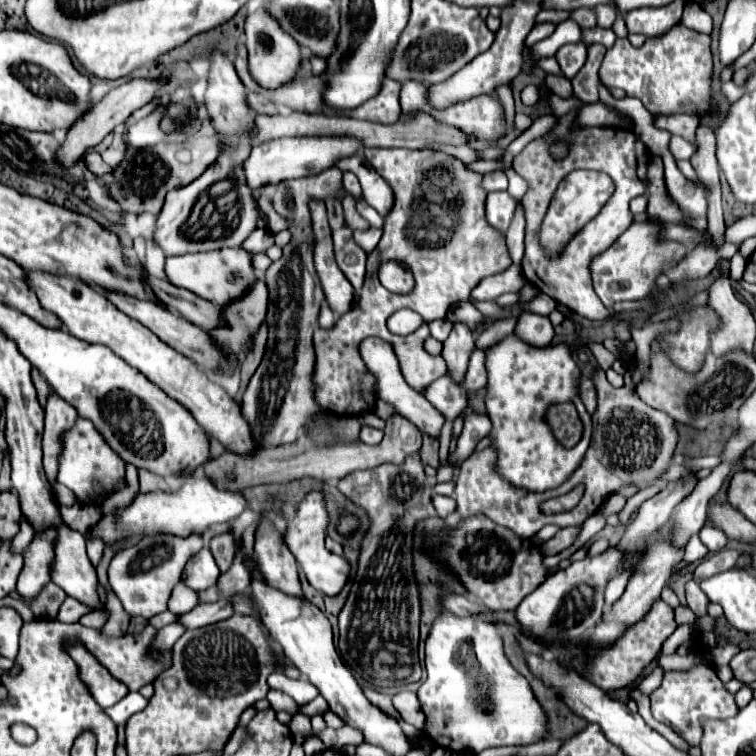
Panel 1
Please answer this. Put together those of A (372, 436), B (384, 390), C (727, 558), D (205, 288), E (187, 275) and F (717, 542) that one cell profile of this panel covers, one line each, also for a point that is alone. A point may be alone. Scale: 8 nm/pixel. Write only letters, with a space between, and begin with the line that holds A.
A
B
C
D E
F

